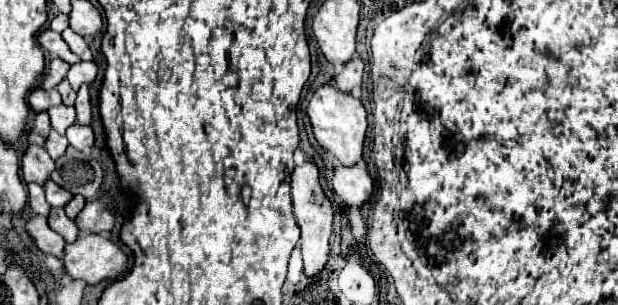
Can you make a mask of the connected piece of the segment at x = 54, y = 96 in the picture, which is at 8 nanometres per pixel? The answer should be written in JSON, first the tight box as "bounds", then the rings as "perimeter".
{"bounds":[28,89,62,111],"perimeter":[[[34,89],[28,97],[28,105],[34,109],[34,111],[48,111],[48,107],[54,107],[54,105],[62,105],[62,99],[60,99],[60,93],[56,89]]]}

